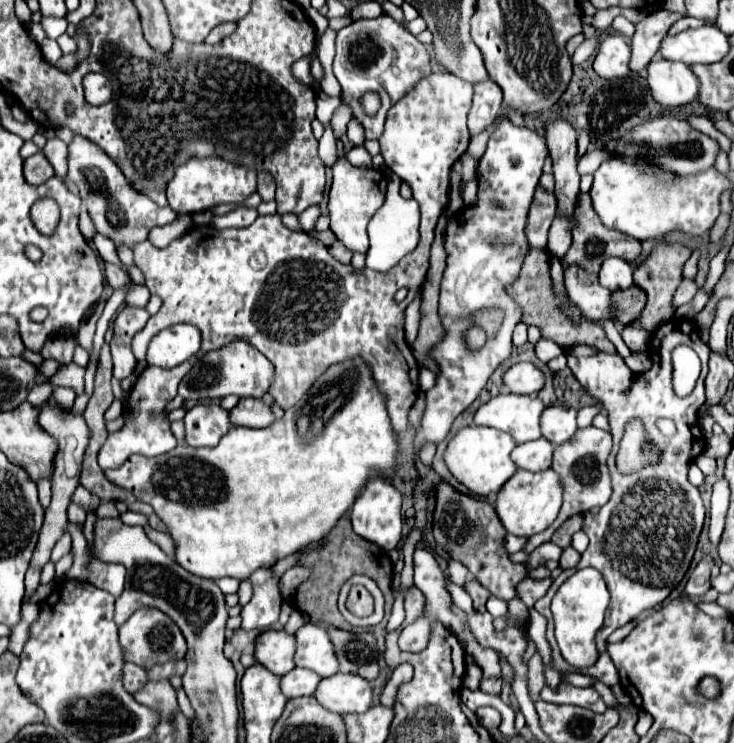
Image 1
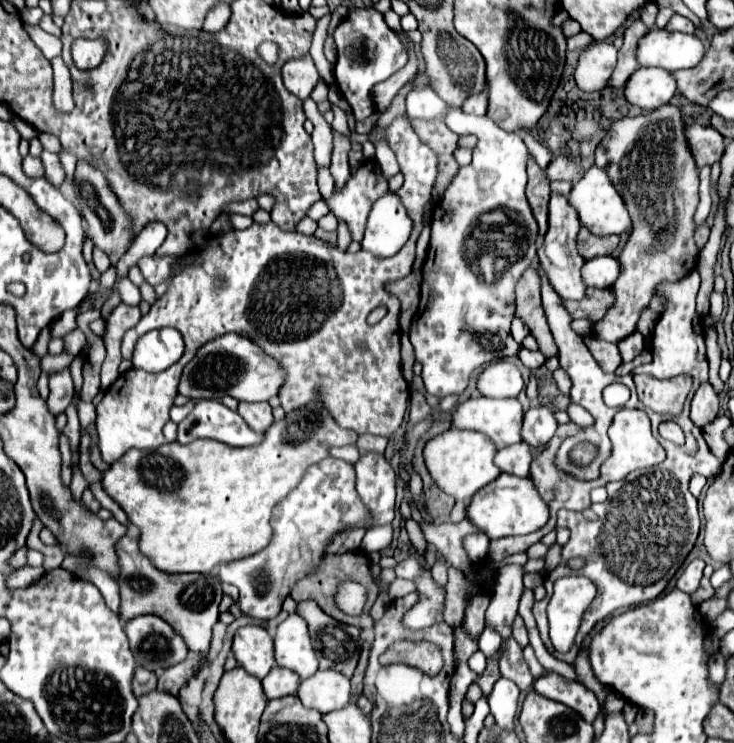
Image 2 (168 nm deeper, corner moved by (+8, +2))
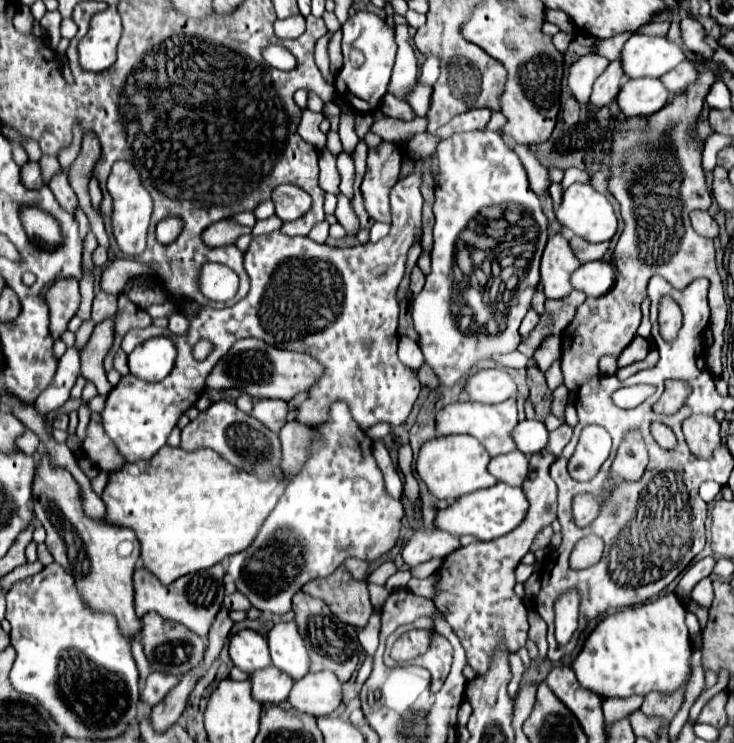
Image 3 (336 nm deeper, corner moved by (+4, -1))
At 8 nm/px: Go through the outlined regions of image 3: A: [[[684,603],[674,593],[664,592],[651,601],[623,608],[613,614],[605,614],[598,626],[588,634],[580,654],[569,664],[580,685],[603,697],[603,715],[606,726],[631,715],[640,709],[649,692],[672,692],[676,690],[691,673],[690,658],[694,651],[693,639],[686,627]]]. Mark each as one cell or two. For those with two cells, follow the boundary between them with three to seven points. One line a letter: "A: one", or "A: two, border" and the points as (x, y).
A: two, border (644, 695), (632, 694), (627, 698), (605, 697), (603, 699)

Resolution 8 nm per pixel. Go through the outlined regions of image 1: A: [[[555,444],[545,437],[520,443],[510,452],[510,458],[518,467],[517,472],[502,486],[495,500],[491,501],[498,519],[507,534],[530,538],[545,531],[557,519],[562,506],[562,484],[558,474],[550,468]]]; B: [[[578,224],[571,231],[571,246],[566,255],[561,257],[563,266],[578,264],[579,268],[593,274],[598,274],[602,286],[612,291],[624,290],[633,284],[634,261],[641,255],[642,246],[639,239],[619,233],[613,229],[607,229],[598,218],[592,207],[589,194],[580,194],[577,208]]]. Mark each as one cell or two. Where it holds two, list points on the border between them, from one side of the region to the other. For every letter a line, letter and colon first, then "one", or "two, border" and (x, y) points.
A: two, border (550, 469), (547, 468), (538, 472), (521, 468), (518, 470)
B: two, border (632, 263), (624, 258), (608, 257), (599, 266), (598, 273)

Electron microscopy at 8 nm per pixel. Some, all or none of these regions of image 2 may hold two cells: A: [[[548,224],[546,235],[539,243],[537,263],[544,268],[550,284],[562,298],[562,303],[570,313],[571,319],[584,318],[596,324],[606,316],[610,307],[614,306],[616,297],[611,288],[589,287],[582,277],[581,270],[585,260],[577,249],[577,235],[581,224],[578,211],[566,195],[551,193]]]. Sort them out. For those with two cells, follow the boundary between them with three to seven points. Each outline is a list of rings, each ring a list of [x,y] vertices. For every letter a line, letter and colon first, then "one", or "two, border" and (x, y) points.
A: two, border (589, 287), (585, 291), (583, 298), (563, 300)

